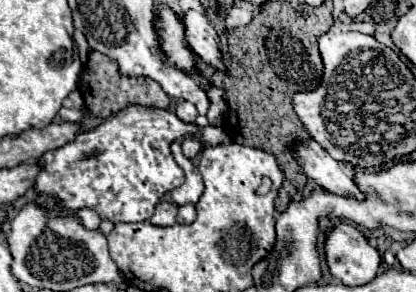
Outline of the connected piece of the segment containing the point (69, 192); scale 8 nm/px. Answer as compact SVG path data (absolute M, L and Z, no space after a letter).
M128 104L122 108L116 116L102 122L100 126L92 130L78 132L76 138L62 148L44 152L36 164L40 166L40 172L34 182L34 192L42 196L52 196L56 200L56 206L60 210L78 210L78 208L90 208L94 210L102 220L108 222L144 222L150 220L154 214L156 204L164 198L166 192L174 190L184 182L180 166L174 162L174 156L170 152L172 140L197 136L209 146L218 144L230 144L230 136L220 126L198 126L182 122L172 108L162 110L154 106L142 106L142 104Z

